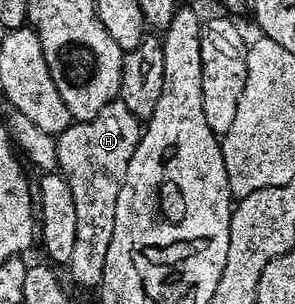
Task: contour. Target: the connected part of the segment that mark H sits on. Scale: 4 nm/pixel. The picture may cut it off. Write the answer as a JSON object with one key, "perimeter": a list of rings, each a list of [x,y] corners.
{"perimeter":[[[118,100],[110,102],[105,108],[101,108],[101,112],[97,112],[97,116],[93,116],[93,120],[85,120],[84,122],[72,121],[69,128],[65,128],[55,138],[55,151],[57,152],[57,160],[59,161],[57,170],[62,174],[63,178],[69,184],[69,188],[73,192],[73,204],[77,208],[77,237],[73,244],[73,256],[69,256],[66,262],[66,269],[71,269],[71,278],[79,286],[98,287],[103,281],[103,273],[105,272],[105,252],[109,252],[109,240],[113,240],[113,220],[117,220],[117,192],[121,192],[121,184],[125,180],[125,172],[129,169],[129,160],[133,160],[133,152],[139,143],[139,135],[141,133],[141,122],[129,112],[129,108],[125,108],[125,104]]]}

